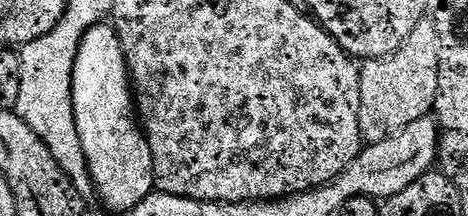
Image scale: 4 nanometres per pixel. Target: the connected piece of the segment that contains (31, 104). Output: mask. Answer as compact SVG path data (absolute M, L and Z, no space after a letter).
M49 32L38 40L29 40L25 49L20 49L21 81L17 115L39 134L39 138L51 150L57 165L65 171L65 179L72 191L83 199L94 199L93 178L89 174L89 163L79 142L79 130L73 113L73 71L77 57L74 41L60 40L57 32Z

